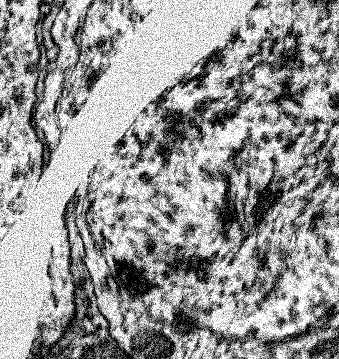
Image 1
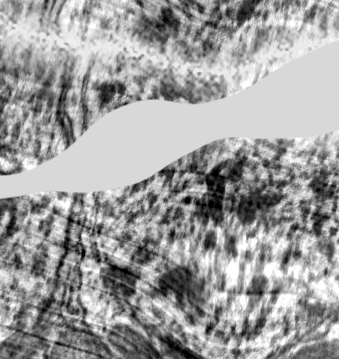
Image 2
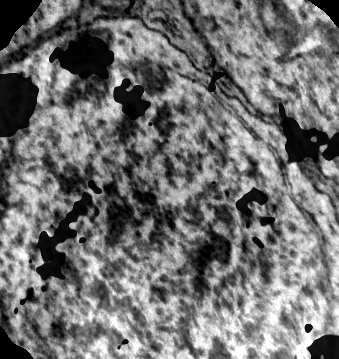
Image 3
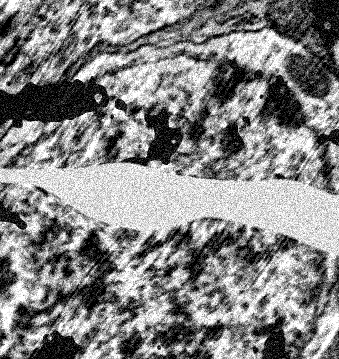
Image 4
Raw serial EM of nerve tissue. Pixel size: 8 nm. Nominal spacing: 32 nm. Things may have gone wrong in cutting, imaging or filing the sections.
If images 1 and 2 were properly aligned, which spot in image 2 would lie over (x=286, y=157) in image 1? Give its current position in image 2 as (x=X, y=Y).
(x=278, y=165)

